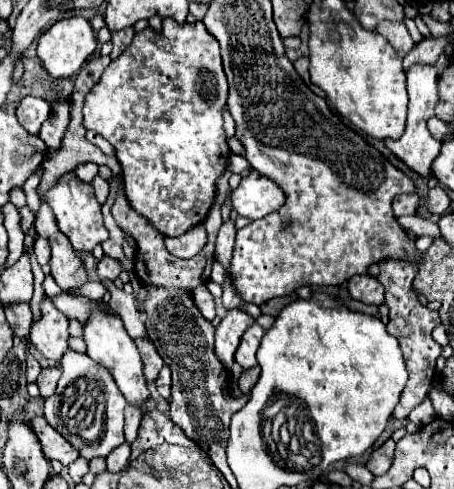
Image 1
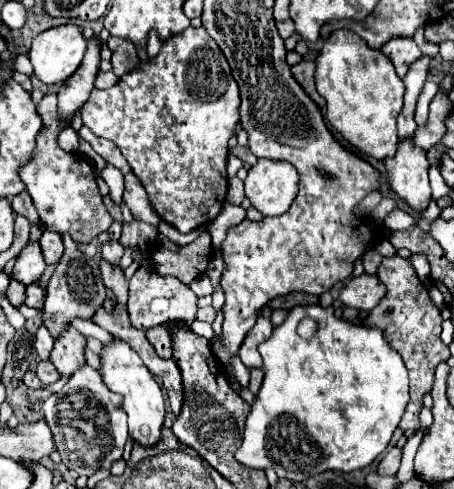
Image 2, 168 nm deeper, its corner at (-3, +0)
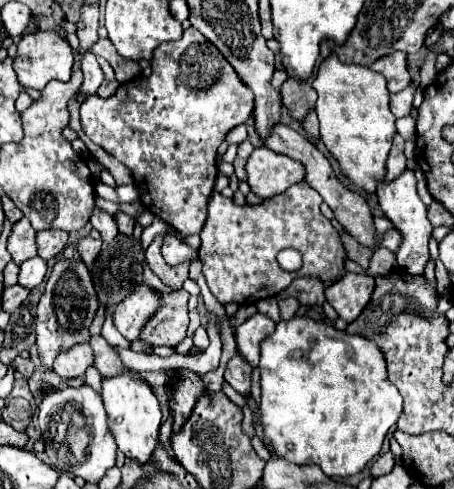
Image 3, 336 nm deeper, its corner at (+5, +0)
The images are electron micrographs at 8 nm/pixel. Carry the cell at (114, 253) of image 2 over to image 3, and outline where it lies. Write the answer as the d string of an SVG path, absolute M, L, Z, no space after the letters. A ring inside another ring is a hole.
M94 208L94 216L90 220L90 224L100 232L100 240L102 242L112 242L118 236L118 228L116 228L116 220L114 216Z

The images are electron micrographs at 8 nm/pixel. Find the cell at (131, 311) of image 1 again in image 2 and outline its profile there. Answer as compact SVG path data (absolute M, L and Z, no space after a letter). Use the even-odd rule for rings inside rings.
M100 260L100 272L102 272L102 280L106 284L106 288L110 288L118 302L124 306L128 300L128 280L120 268L120 264L110 264L106 260Z

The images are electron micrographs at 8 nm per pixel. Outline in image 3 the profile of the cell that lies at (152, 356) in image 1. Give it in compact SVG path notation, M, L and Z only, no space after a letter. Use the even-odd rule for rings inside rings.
M186 290L164 292L164 308L156 312L150 324L144 326L140 338L152 346L176 348L186 338L188 328L188 298Z

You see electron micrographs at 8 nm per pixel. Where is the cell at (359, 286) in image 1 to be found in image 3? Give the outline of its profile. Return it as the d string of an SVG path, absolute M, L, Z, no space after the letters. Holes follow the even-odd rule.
M346 272L338 282L326 288L326 300L346 322L360 316L374 292L374 278L368 274Z

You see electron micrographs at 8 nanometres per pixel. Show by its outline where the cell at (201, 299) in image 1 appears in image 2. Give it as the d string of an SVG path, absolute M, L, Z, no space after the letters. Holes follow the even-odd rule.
M142 266L130 280L130 296L126 302L126 310L130 316L130 324L138 330L148 330L154 326L160 326L164 322L170 320L186 320L186 322L194 322L196 318L196 294L186 286L180 284L178 278L174 276L160 276L156 272L152 272L150 268Z

